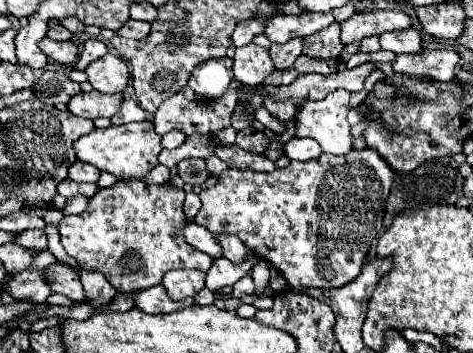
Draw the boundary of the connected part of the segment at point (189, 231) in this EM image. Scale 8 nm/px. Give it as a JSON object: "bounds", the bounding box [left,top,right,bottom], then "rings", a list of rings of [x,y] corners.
{"bounds":[184,221,222,257],"rings":[[[194,221],[186,223],[184,241],[190,243],[192,247],[196,247],[196,249],[208,253],[210,257],[222,257],[222,247],[216,243],[214,235],[208,229],[204,229],[198,223],[194,223]]]}

